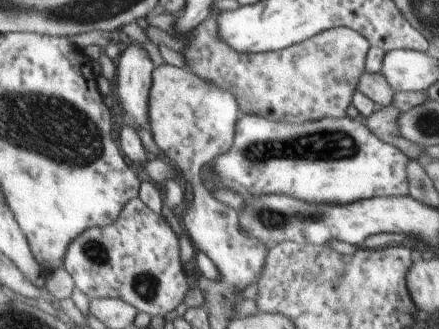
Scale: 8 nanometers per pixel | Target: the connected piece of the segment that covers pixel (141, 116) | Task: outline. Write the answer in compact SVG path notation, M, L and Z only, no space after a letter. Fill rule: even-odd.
M127 42L125 50L119 54L119 64L117 66L117 91L122 107L125 109L126 119L124 122L136 129L140 125L149 128L149 95L153 84L154 63L148 55L148 51L138 42Z

